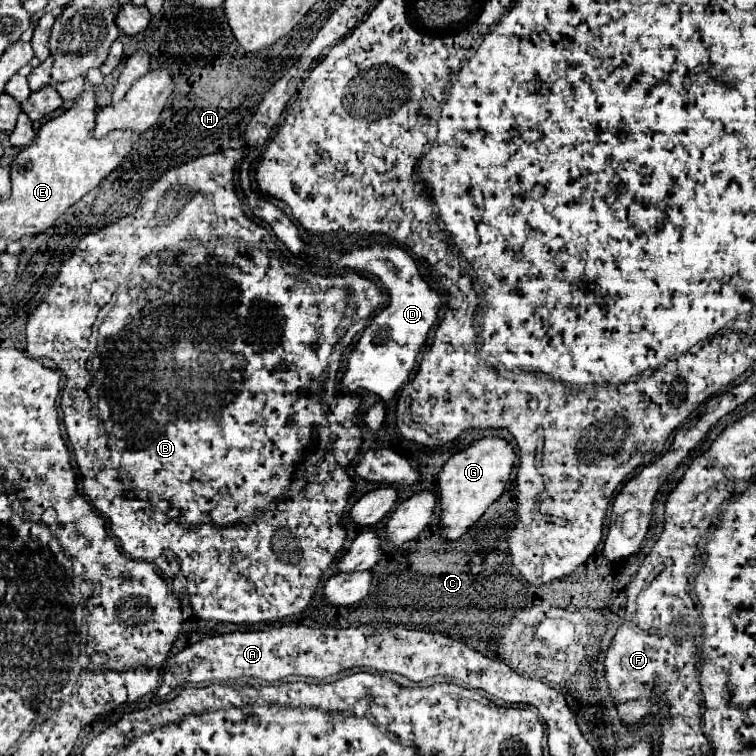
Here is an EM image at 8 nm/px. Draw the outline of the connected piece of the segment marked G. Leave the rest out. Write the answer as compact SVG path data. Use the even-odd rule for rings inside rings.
M487 435L475 439L469 447L451 455L439 473L439 499L441 499L441 525L443 539L459 539L483 513L501 497L515 467L515 449L511 441L501 435Z

